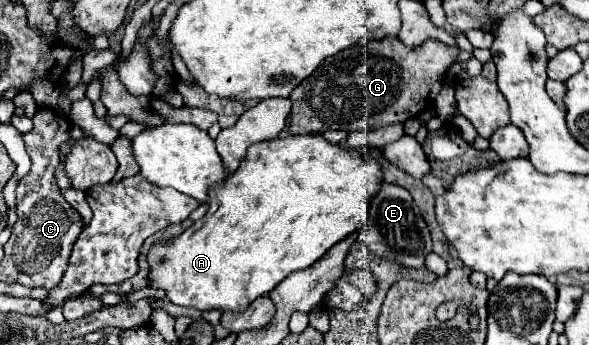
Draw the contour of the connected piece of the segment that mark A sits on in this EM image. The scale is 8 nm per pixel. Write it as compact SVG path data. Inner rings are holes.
M290 135L284 139L272 139L272 141L264 141L264 143L256 143L248 149L246 159L240 163L238 171L230 173L230 177L226 177L224 181L212 185L208 189L208 211L202 219L194 221L192 227L188 227L182 235L168 239L168 241L156 241L148 255L146 255L146 263L148 263L148 283L152 289L162 289L166 291L166 301L182 305L182 307L196 307L200 311L210 311L210 309L220 309L220 311L244 311L252 301L256 301L258 297L268 295L284 277L288 277L294 271L302 271L308 269L312 263L316 263L332 245L336 245L338 241L342 241L346 235L350 235L360 223L366 221L366 209L368 209L368 199L370 195L376 193L378 185L382 181L382 171L380 165L376 163L376 157L362 157L360 151L356 149L348 149L348 147L340 147L340 145L330 145L326 143L326 139L322 135Z

